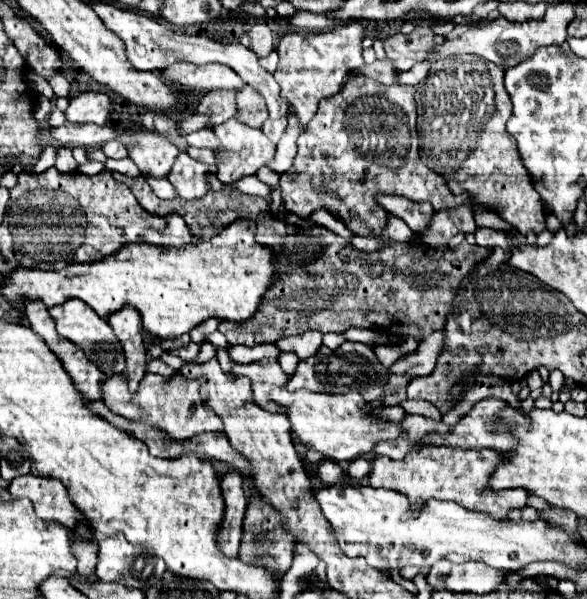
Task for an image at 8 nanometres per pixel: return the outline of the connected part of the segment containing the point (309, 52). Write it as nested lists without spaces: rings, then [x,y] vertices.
[[[347,22],[337,30],[329,32],[291,32],[285,34],[279,42],[279,66],[273,72],[275,80],[281,86],[281,96],[287,98],[287,102],[293,108],[293,114],[288,116],[288,126],[277,144],[274,159],[267,164],[272,171],[283,174],[287,172],[297,154],[297,136],[303,132],[305,124],[313,118],[319,100],[327,96],[335,96],[341,86],[343,78],[363,64],[361,56],[361,40],[363,40],[363,24],[361,22]]]

